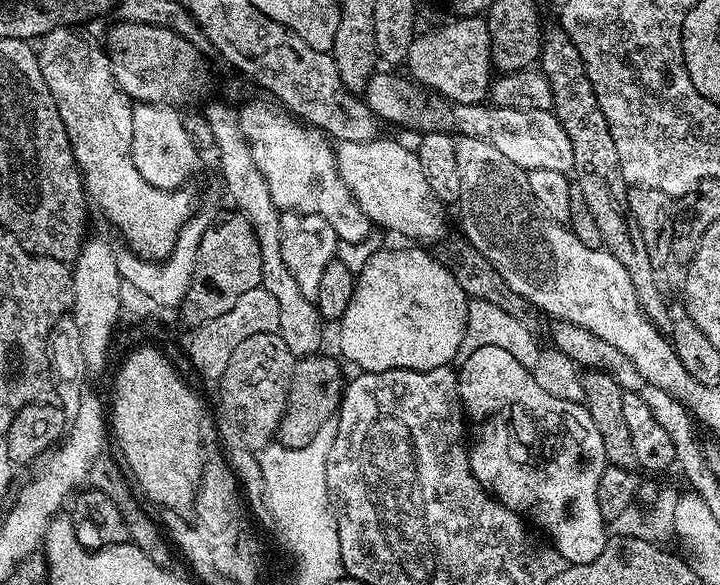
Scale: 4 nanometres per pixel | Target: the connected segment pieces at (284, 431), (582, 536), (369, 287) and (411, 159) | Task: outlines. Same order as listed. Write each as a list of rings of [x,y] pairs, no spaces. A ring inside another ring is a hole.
[[[313,354],[297,359],[296,365],[292,367],[292,391],[284,417],[280,420],[278,433],[281,444],[291,448],[306,446],[306,442],[311,442],[314,434],[322,430],[322,425],[337,415],[340,398],[344,395],[346,375],[344,376],[343,370],[340,369],[341,361],[335,355],[324,355]]]
[[[482,346],[478,350],[474,350],[474,354],[463,357],[459,364],[456,381],[460,391],[460,401],[464,405],[467,419],[471,423],[472,420],[476,423],[476,441],[473,444],[471,441],[468,453],[468,461],[472,467],[474,478],[483,488],[488,489],[491,495],[495,496],[499,504],[506,506],[511,512],[517,512],[525,521],[533,520],[549,536],[545,537],[550,541],[552,547],[556,548],[558,554],[562,554],[562,558],[566,558],[569,564],[594,562],[594,558],[598,558],[598,554],[602,554],[606,539],[606,533],[604,533],[606,522],[598,510],[598,478],[602,478],[605,468],[609,467],[606,450],[602,450],[602,438],[598,435],[598,429],[594,427],[594,418],[590,418],[583,403],[566,402],[562,398],[554,398],[554,394],[546,394],[546,390],[542,390],[542,386],[538,386],[538,382],[534,382],[531,371],[523,368],[514,358],[514,354],[502,350],[502,346]]]
[[[404,246],[408,248],[384,248],[381,252],[376,252],[364,265],[361,266],[360,272],[355,273],[356,285],[354,286],[354,294],[350,298],[350,306],[346,306],[346,314],[338,321],[340,328],[340,352],[339,355],[345,361],[353,360],[357,364],[360,372],[385,372],[386,370],[394,370],[395,368],[413,368],[414,370],[430,370],[431,368],[442,368],[451,365],[460,356],[460,347],[462,346],[462,338],[466,330],[466,318],[468,317],[468,301],[469,296],[462,290],[462,286],[458,286],[458,282],[454,282],[454,274],[450,274],[448,267],[440,263],[435,255],[432,256],[428,252],[423,252],[420,246]]]
[[[377,138],[370,142],[342,140],[335,145],[335,150],[342,182],[346,182],[358,206],[362,206],[362,210],[377,229],[397,232],[398,235],[405,236],[408,239],[405,241],[408,242],[440,242],[445,239],[445,205],[441,204],[434,190],[430,190],[430,182],[426,182],[422,162],[418,162],[411,147],[407,148],[396,140]]]

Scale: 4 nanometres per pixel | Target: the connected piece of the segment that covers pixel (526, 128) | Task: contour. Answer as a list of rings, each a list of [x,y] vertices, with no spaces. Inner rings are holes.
[[[373,71],[368,79],[368,86],[362,96],[368,109],[381,121],[397,124],[400,128],[413,128],[416,134],[423,132],[459,133],[490,142],[494,150],[506,154],[510,162],[525,170],[558,170],[571,173],[574,166],[574,149],[570,147],[570,138],[566,138],[566,130],[551,112],[542,110],[510,110],[498,108],[488,102],[478,104],[453,104],[443,96],[429,94],[421,85],[411,79],[403,80],[395,76],[395,71]]]

